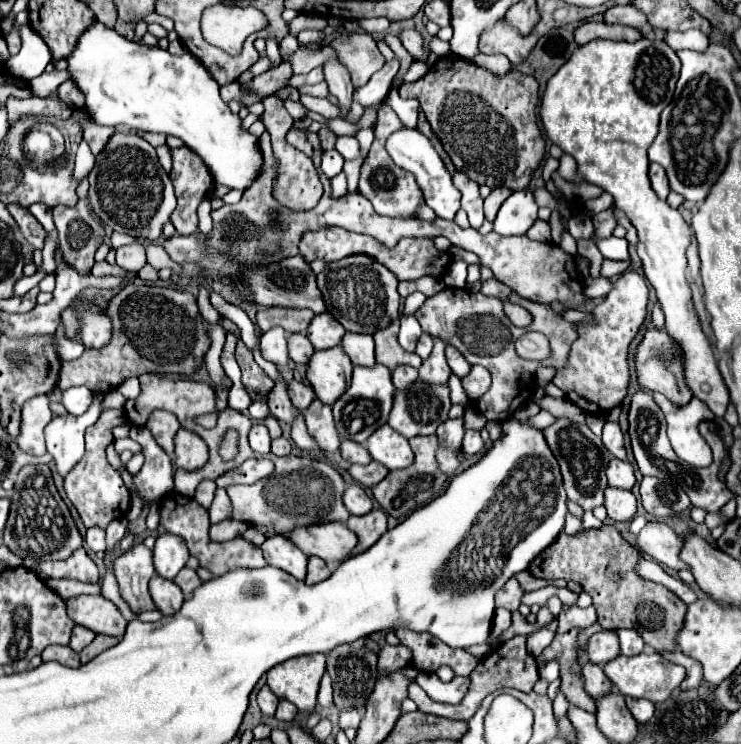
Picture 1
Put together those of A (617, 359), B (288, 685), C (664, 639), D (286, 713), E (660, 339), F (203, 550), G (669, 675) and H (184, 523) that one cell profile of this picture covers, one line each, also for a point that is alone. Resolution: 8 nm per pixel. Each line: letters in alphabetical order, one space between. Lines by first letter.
A
B
C
D
E
F H
G

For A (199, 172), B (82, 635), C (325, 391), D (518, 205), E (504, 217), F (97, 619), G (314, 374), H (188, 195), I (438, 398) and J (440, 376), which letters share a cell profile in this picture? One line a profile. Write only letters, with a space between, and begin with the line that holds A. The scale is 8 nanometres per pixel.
A H
B
C G
D E
F
I
J

